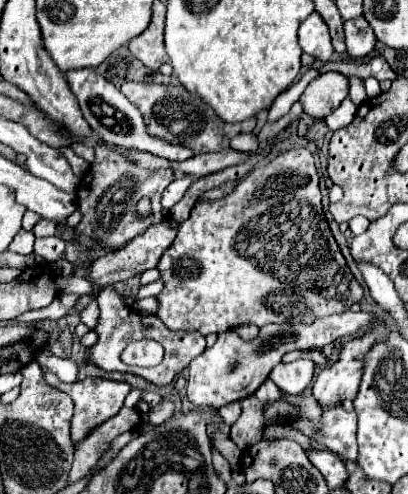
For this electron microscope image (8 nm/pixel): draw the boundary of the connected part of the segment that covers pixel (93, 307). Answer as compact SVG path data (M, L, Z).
M90 301L90 303L80 311L80 319L82 319L84 325L96 327L96 323L98 323L98 303L96 303L96 301Z

